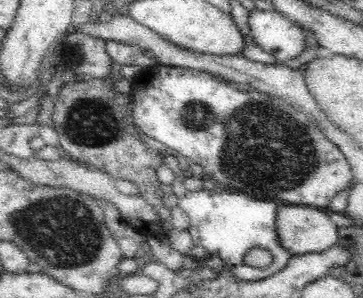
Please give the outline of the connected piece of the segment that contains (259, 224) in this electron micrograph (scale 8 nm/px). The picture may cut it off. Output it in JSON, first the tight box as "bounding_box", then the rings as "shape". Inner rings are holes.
{"bounding_box":[178,189,291,280],"shape":[[[201,189],[187,191],[185,196],[178,198],[178,205],[189,217],[188,231],[195,244],[205,247],[208,254],[217,254],[223,259],[225,271],[243,280],[259,280],[280,271],[291,256],[290,252],[281,248],[276,237],[275,217],[279,206],[275,202],[255,200],[237,192],[217,194],[215,190]],[[253,246],[271,252],[273,260],[269,266],[255,268],[245,261]]]}

